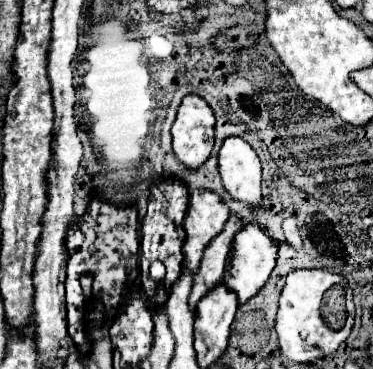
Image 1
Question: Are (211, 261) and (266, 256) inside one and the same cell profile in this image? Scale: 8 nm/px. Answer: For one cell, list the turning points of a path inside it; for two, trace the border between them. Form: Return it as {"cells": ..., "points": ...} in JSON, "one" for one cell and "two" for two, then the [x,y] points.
{"cells":"two","points":[[222,284],[227,257],[230,255],[234,238],[236,237],[236,234],[240,232],[240,230],[242,230],[242,228],[245,226]]}

